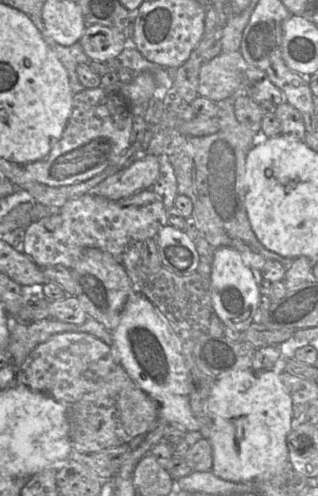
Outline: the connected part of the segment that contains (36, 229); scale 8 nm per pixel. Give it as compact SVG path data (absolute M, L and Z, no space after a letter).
M151 188L120 200L87 193L29 224L25 228L21 250L41 268L62 265L71 269L83 251L91 247L109 253L125 268L134 268L140 264L143 242L156 238L159 230L167 224L167 210Z

